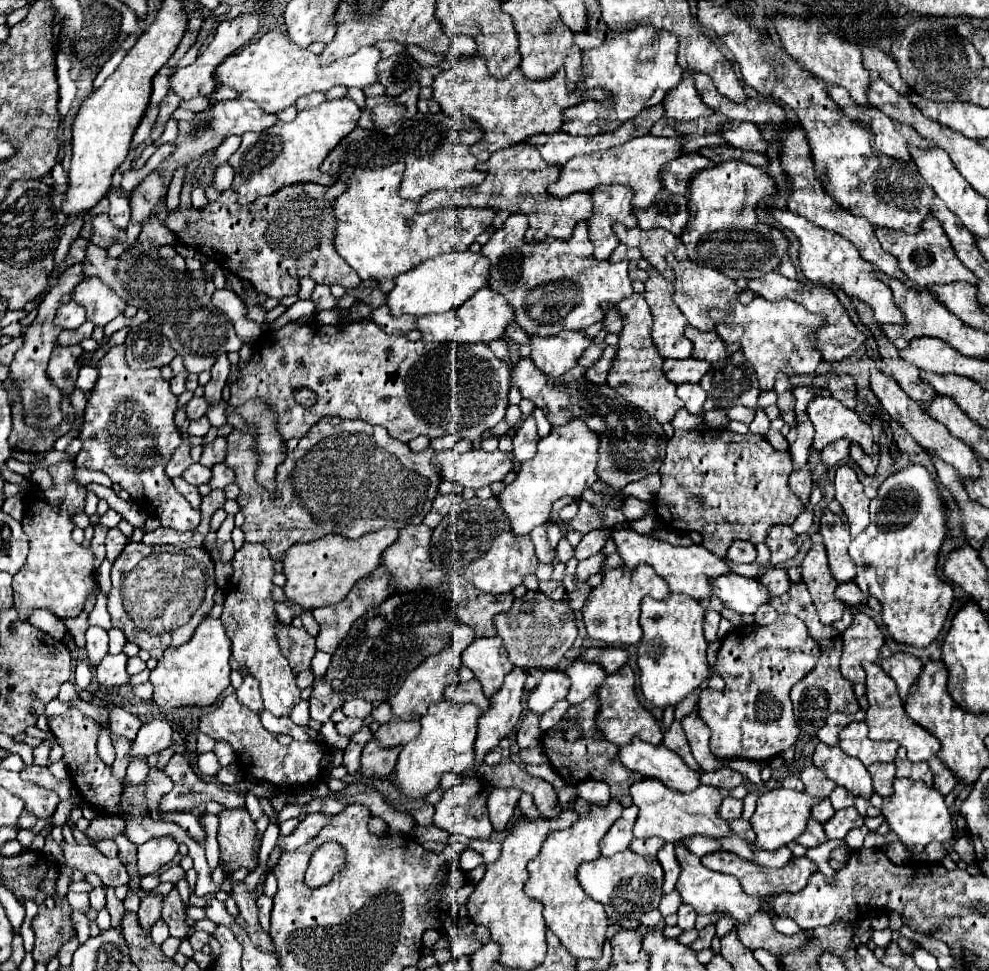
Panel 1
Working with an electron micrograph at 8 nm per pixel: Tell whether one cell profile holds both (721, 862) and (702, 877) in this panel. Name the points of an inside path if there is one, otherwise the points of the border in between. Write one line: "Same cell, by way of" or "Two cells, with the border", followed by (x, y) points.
Two cells, with the border (702, 858), (702, 862), (707, 869), (717, 871), (717, 873), (734, 875), (739, 879), (743, 889), (749, 895), (763, 899)

